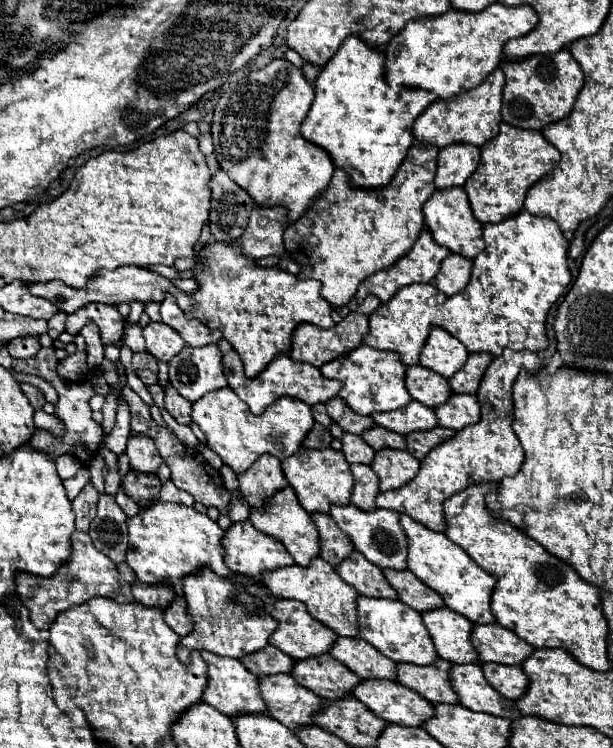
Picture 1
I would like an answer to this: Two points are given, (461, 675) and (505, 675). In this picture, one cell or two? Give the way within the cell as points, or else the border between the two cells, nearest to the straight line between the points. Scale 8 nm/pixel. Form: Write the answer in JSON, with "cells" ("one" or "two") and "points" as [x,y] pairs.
{"cells":"two","points":[[481,665],[484,676],[490,683],[490,686],[497,690],[504,698],[516,701]]}

